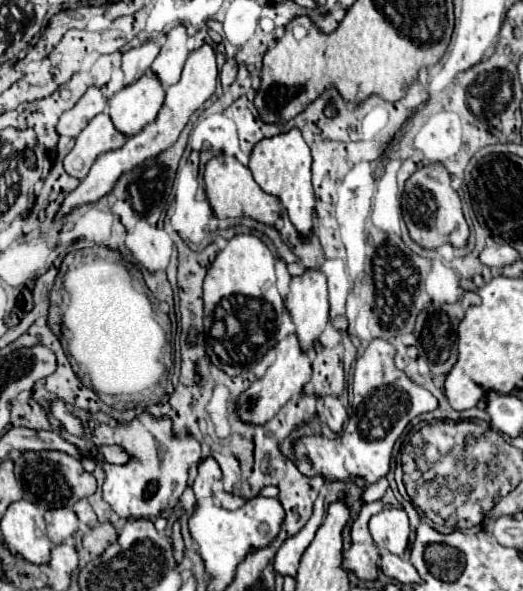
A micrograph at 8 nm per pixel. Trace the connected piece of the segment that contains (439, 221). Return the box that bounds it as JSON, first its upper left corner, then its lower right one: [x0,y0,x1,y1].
[402,164,468,250]

